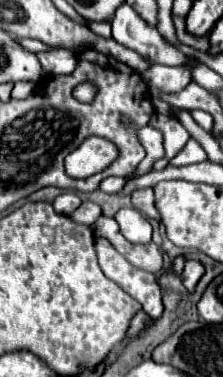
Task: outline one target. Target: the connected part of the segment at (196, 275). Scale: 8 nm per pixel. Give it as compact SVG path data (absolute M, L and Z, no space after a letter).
M187 260L187 262L185 262L185 268L183 268L183 272L181 272L183 286L185 286L189 292L193 292L193 290L195 290L195 284L197 284L199 278L203 276L203 272L205 272L205 268L203 268L201 262L197 262L197 260Z

